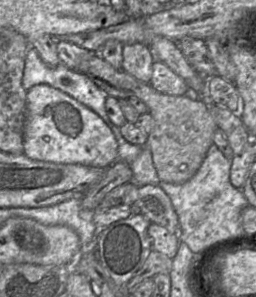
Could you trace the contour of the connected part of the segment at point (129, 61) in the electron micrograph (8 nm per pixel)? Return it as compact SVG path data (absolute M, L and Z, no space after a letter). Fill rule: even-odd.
M146 43L123 45L123 62L121 70L137 80L148 84L150 83L152 65L154 62L154 56Z

